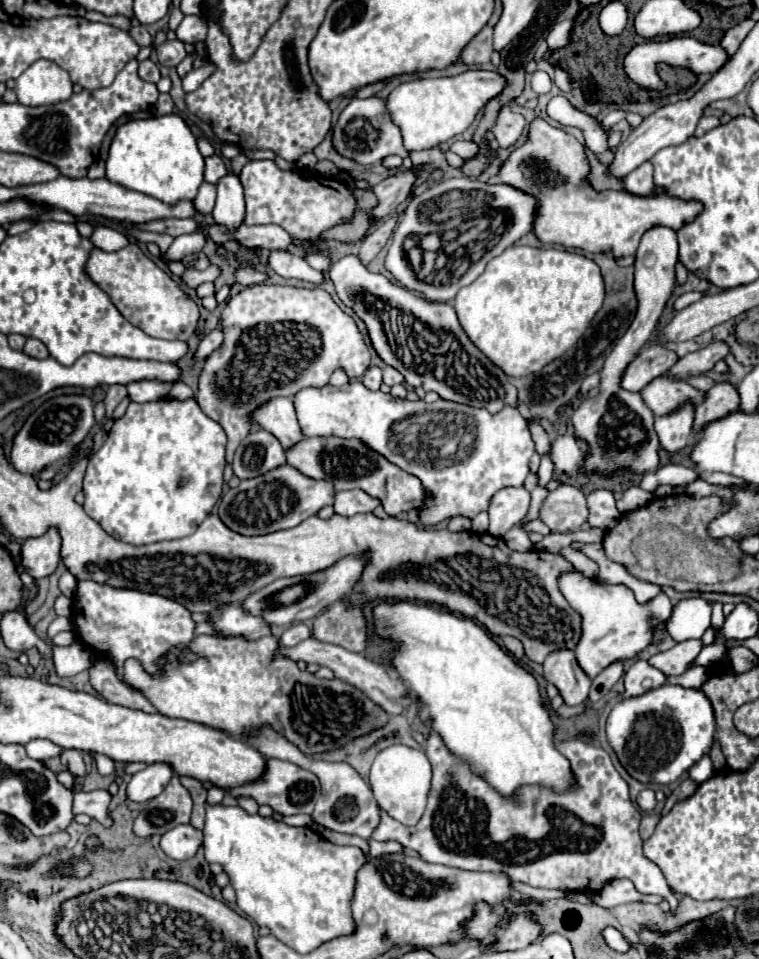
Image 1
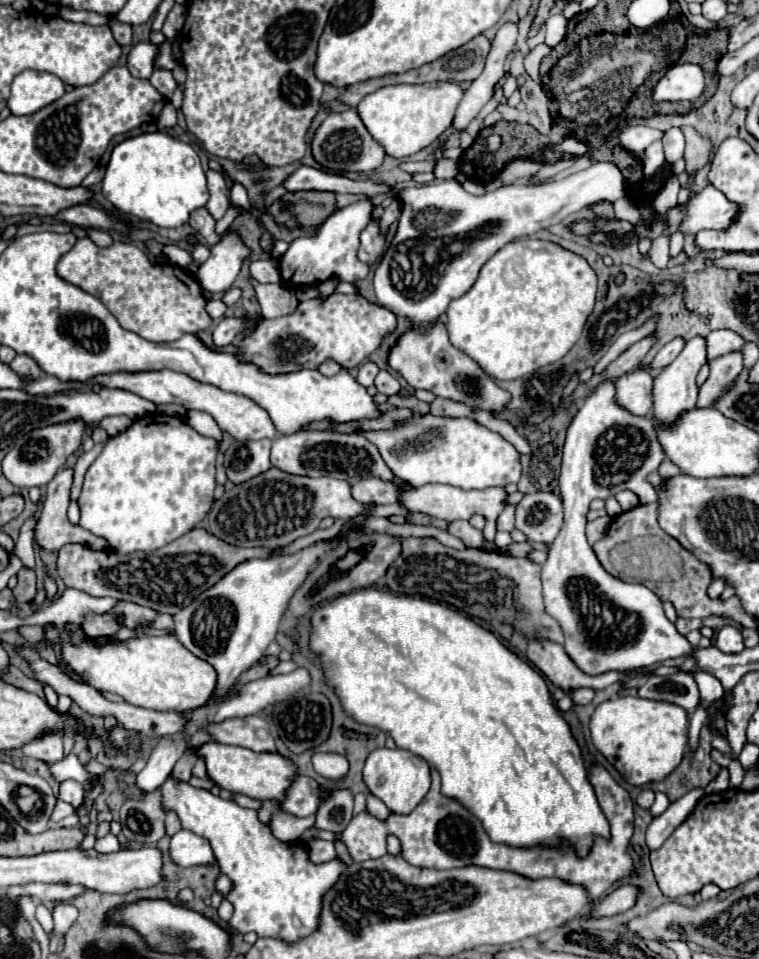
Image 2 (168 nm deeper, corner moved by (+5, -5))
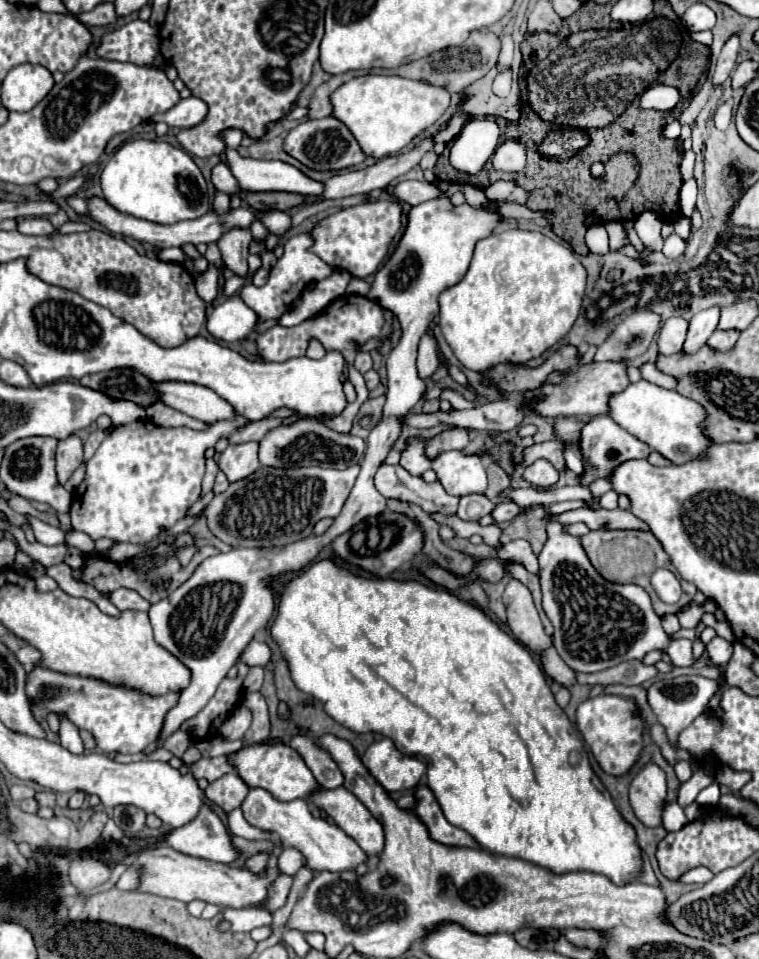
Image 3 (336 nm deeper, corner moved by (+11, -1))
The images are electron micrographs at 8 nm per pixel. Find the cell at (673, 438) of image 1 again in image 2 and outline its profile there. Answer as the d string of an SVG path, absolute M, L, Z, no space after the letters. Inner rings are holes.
M695 335L685 343L685 349L679 353L679 357L661 369L661 373L653 379L653 415L661 423L673 423L679 417L679 411L693 409L697 403L697 391L695 377L699 369L707 363L707 343L705 337Z

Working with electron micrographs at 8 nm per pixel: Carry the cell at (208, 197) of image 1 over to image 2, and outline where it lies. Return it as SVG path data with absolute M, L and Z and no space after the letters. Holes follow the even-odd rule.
M207 209L193 211L191 213L191 219L189 219L189 225L197 233L201 233L209 245L217 245L221 241L221 235L215 233L215 219L211 219L211 215L209 215Z

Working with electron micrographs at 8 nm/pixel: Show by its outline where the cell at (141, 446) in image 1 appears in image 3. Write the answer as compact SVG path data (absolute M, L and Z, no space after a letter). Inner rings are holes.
M245 417L233 421L213 423L209 431L193 431L189 427L159 427L151 421L137 421L131 425L115 427L99 445L95 455L87 461L85 479L73 493L71 525L77 531L87 533L91 539L113 539L117 543L145 545L159 539L179 519L183 519L189 507L201 497L201 481L205 473L205 451L217 443L219 437L231 435L239 425L245 425Z

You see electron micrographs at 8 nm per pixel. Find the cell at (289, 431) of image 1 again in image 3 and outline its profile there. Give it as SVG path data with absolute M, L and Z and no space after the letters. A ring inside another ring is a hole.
M151 381L151 389L157 393L161 403L211 425L237 415L233 407L229 407L229 403L225 403L225 399L221 399L215 391L209 391L209 387L181 381Z

